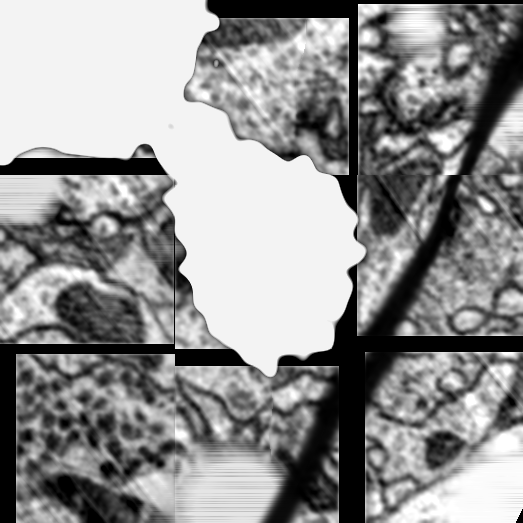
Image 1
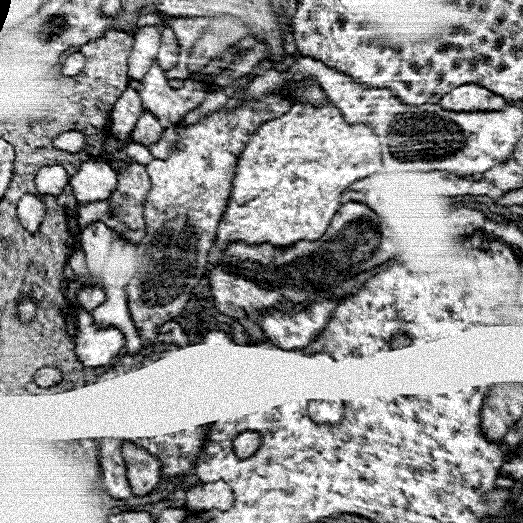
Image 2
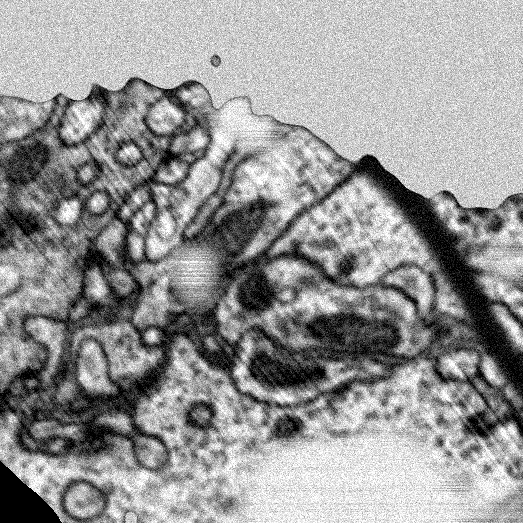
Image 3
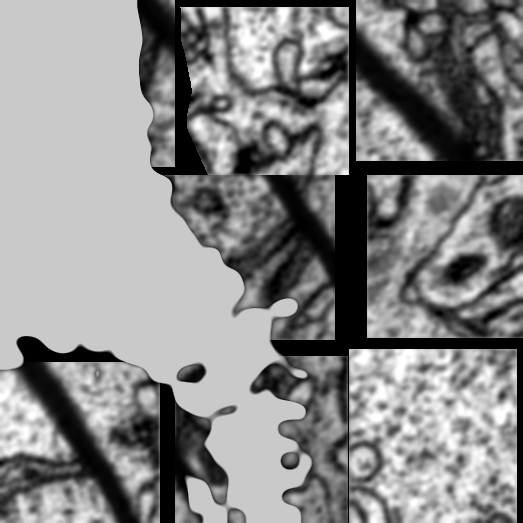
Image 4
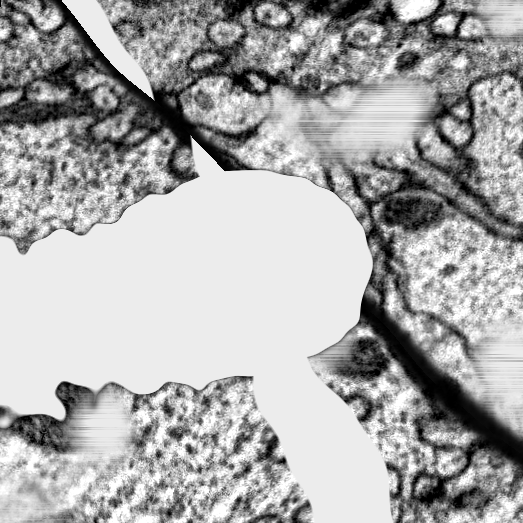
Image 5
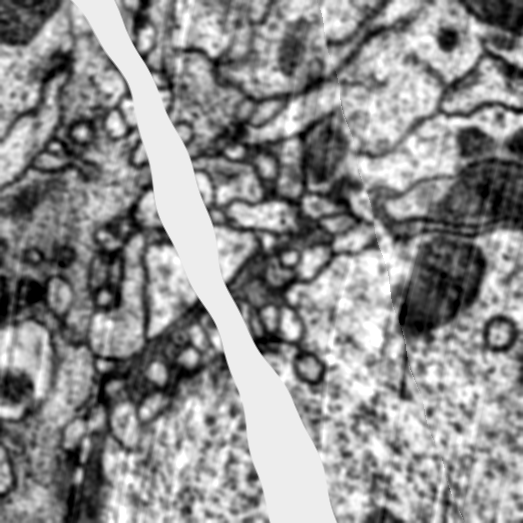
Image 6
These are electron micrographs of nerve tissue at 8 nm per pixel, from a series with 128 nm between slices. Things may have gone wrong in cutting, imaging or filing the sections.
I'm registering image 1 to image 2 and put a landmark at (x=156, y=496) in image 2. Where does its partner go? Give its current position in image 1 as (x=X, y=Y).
(x=449, y=55)

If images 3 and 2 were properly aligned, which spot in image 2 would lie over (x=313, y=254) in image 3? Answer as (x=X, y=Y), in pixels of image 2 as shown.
(x=260, y=215)

